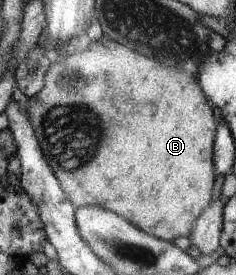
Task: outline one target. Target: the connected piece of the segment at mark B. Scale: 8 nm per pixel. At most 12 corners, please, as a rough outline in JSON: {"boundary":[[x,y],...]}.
{"boundary":[[105,35],[27,102],[76,209],[164,242],[212,202],[199,80]]}

